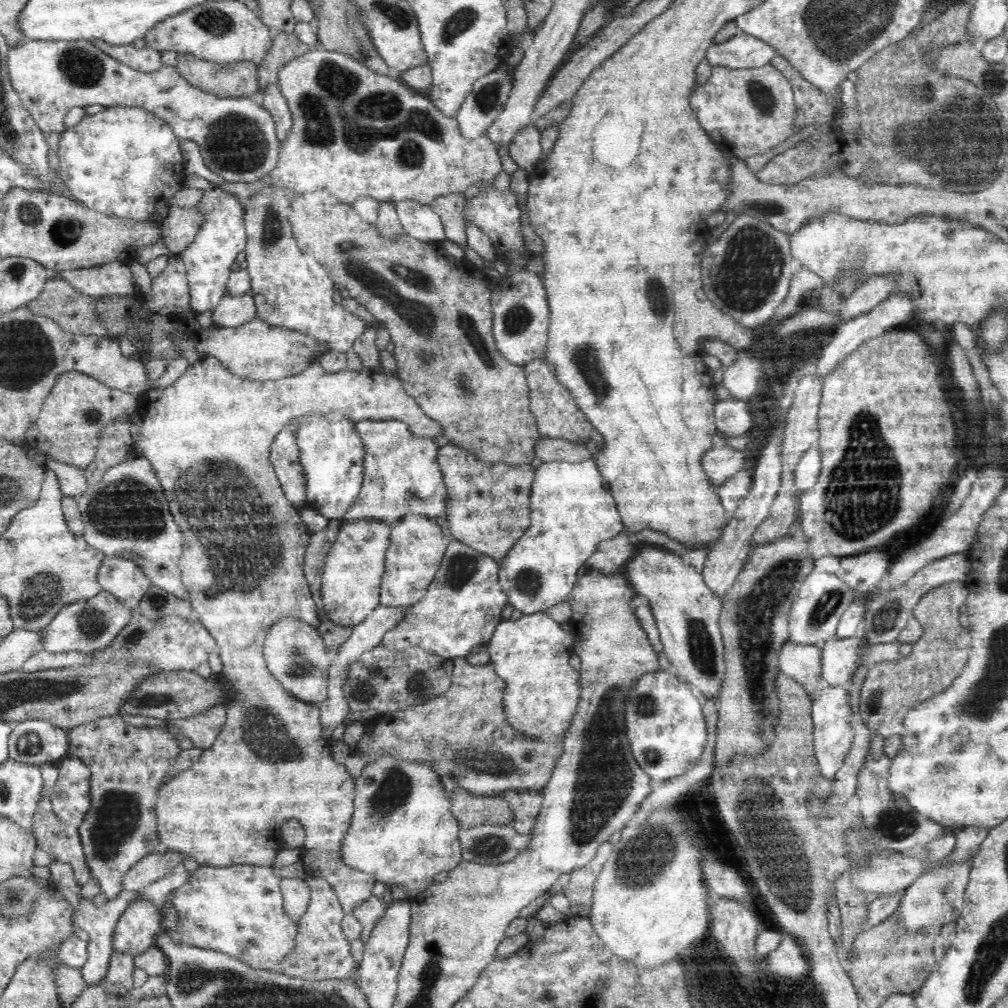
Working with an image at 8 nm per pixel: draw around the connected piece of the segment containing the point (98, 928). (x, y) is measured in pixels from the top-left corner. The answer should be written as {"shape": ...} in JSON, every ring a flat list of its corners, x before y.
{"shape":[[123,890,122,892,120,892,120,894,118,894,118,898,114,898,114,900,108,900,108,902,104,903,103,905,100,905,98,907,98,905,94,905,94,903,90,900,87,900,86,898,82,898,80,896,80,912,75,912,75,907,74,907,74,914,73,914,73,918,72,918,72,921,73,921,73,926,78,930,78,929,82,929,86,932,88,932,89,934,89,941,87,942,87,951,88,951,88,959,87,959,87,962,86,962,86,965,82,968,82,975,84,976,84,981,87,983,87,987,94,987,96,985,99,984,100,980,102,979,106,979,107,978,107,974,108,974,108,968,110,968,110,958,113,954,113,944,112,944,112,936,114,934,114,930,116,928,116,925,117,925,117,922,118,922,118,919,120,918,120,916,122,916,122,913,129,907,129,904,138,896,140,896,140,891,138,890,130,890,130,891,126,891,126,890]]}

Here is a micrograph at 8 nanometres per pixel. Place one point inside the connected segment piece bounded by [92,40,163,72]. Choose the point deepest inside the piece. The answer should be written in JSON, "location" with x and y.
{"location":[139,57]}

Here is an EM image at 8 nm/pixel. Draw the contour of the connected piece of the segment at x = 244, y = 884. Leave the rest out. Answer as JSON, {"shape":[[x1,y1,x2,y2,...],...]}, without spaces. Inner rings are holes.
{"shape":[[256,865,199,866,187,883,173,891,171,905,177,908,178,924,170,931,172,938,200,949,223,952,231,958,242,960,254,969,274,971,294,949,298,925,286,916,281,878,272,867]]}

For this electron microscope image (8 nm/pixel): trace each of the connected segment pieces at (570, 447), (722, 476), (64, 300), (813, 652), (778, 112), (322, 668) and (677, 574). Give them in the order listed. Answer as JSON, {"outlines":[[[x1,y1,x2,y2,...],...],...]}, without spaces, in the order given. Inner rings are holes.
{"outlines":[[[541,438,535,444,535,456,545,462,578,462,593,457,586,445,572,444,563,438]],[[714,446,706,451,702,457,702,469,712,484,718,487,746,466,746,456,743,450,728,446]],[[50,275,45,282,45,287,41,294,33,301,30,301,26,307,34,314,57,322,64,332,105,336,107,335,106,327,104,327,102,321,96,317,96,304,98,304,98,301,96,301,95,298,89,297,87,294,82,294,76,290,74,286,70,285,70,282,64,280,64,278]],[[788,640,779,652,780,670,800,683,812,699,822,679,822,649,823,643,801,645]],[[716,66,711,76,702,85,696,85,690,94,690,108,702,124,702,129,725,152,738,158,750,158,756,154,776,153,789,144,793,144,798,135,795,128,796,103,790,81,774,66,751,67,750,69,730,69]],[[284,616,274,622,266,637,263,653,267,668,282,684,283,689,307,703,319,704,327,699,327,676,331,655,316,628,294,616]],[[642,546,625,564,622,572,635,594,646,596,650,609,656,616,657,629,663,644,663,652,671,663,676,676,708,698,718,698,725,675,724,645,719,627,722,614,722,596,716,596,692,565,682,562,680,555,657,546]]]}

